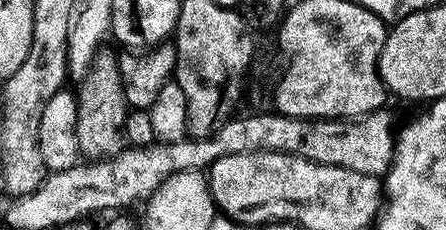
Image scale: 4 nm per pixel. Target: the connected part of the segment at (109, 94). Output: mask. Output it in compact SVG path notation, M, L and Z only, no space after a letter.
M102 49L84 81L85 96L79 104L78 144L80 155L91 162L109 160L125 148L127 121L131 115L116 51Z

